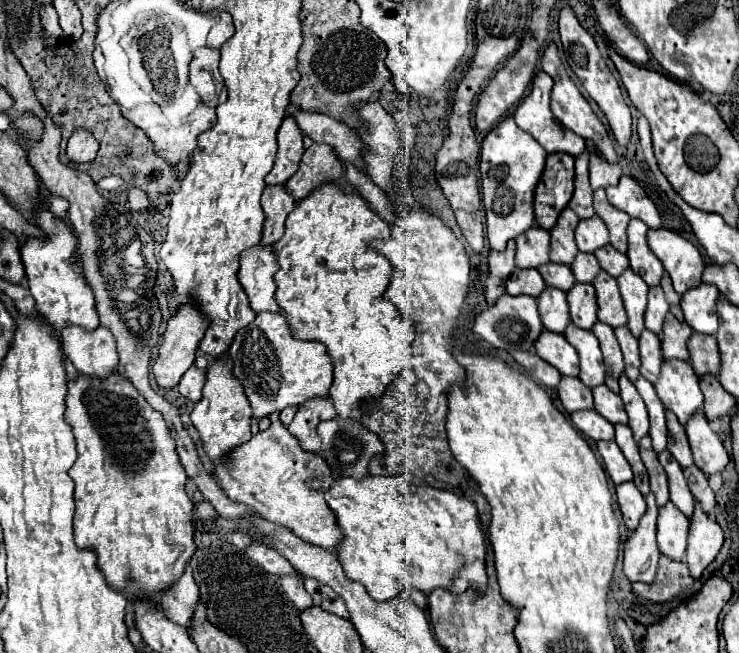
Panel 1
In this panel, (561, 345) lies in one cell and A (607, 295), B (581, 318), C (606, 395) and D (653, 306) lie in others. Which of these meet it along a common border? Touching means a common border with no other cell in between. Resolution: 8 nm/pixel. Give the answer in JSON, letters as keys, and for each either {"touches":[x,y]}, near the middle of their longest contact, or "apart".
{"A":"apart","B":"apart","C":"apart","D":"apart"}

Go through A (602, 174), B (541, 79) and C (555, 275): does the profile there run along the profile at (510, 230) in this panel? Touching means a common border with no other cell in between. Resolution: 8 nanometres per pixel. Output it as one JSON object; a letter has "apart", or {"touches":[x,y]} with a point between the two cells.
{"A":"apart","B":{"touches":[530,134]},"C":"apart"}

